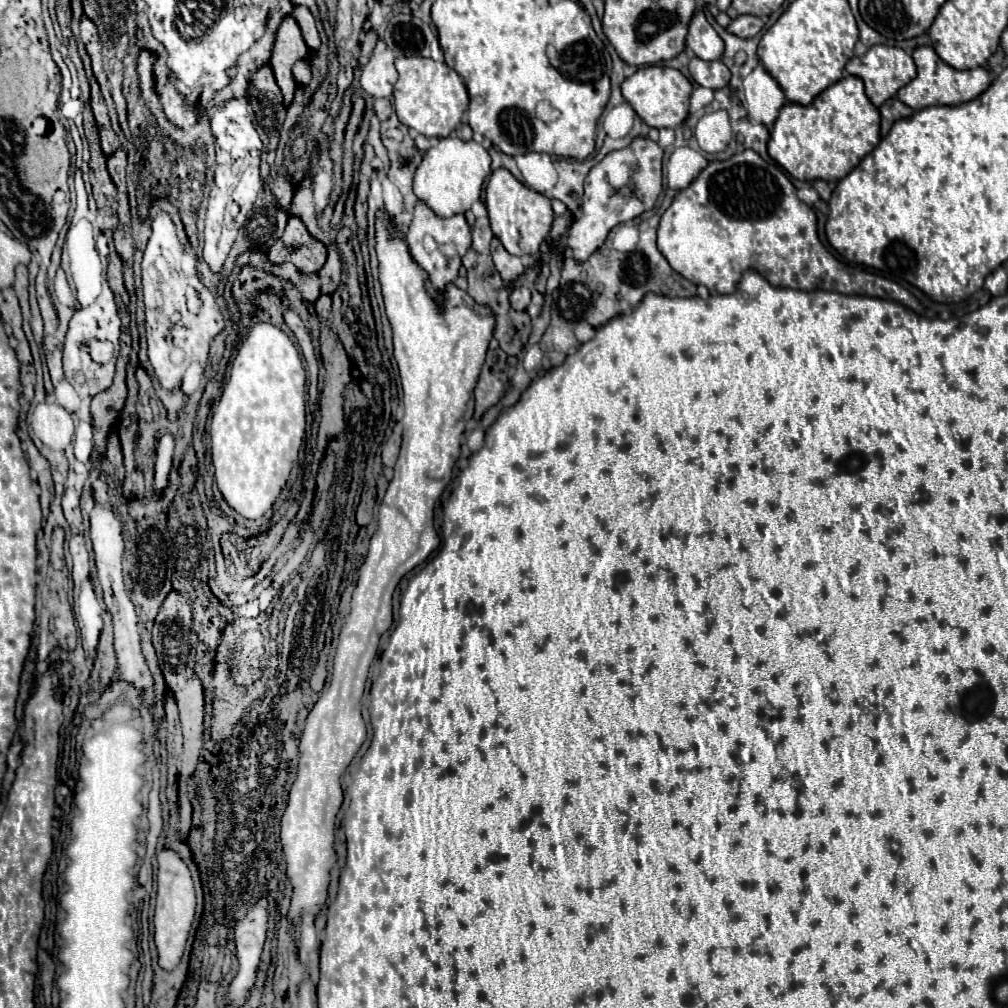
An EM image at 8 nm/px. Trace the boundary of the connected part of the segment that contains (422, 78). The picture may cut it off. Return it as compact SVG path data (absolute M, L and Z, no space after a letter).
M401 56L395 60L395 68L399 72L399 80L393 92L393 106L399 120L427 138L449 136L461 122L469 104L469 94L461 76L445 62L435 62L423 56Z

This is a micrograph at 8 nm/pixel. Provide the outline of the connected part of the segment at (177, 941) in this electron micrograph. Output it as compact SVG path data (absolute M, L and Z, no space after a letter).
M171 850L159 852L159 870L157 870L157 900L155 900L155 916L153 916L153 940L159 954L159 966L163 970L175 970L181 962L185 942L189 936L189 928L195 914L195 890L189 868L185 862Z

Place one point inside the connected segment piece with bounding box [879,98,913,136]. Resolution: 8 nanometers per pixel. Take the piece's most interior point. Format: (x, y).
(892, 110)

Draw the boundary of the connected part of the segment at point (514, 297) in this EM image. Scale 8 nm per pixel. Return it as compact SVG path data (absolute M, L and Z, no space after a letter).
M521 286L521 288L515 288L511 294L509 294L509 300L513 304L513 308L517 310L527 310L529 302L531 302L531 290L527 286Z

